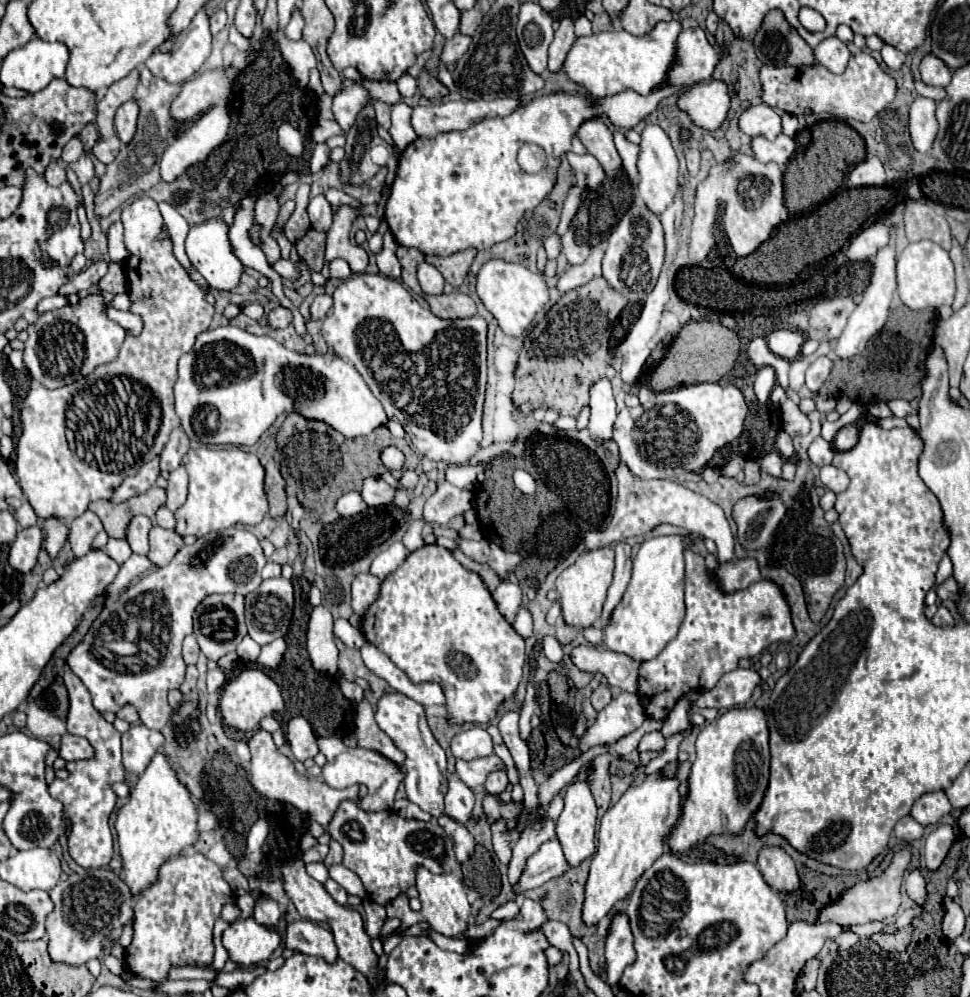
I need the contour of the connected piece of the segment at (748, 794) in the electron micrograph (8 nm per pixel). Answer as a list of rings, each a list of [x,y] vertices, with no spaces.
[[[757,707],[751,709],[729,709],[719,717],[719,721],[711,721],[701,729],[697,737],[697,755],[691,765],[689,775],[689,791],[685,793],[679,821],[665,835],[663,845],[669,853],[683,853],[689,849],[697,849],[711,835],[741,835],[747,823],[757,813],[769,783],[769,729],[765,721],[765,713]]]

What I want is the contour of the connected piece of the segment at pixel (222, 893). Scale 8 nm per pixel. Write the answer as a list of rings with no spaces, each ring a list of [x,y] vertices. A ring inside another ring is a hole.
[[[203,853],[191,857],[177,855],[161,865],[155,883],[151,883],[135,901],[133,941],[127,947],[127,969],[145,979],[165,981],[171,965],[211,967],[213,961],[213,925],[221,915],[221,907],[231,897],[219,865]]]

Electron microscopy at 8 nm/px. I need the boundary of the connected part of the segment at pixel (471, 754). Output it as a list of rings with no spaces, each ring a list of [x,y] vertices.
[[[471,727],[467,731],[461,731],[451,741],[451,751],[455,757],[471,761],[477,757],[487,757],[493,753],[491,735],[483,727]]]

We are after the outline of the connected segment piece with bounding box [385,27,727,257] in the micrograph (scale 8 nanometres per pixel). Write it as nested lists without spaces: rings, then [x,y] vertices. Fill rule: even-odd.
[[[701,27],[685,29],[679,39],[677,39],[677,65],[669,71],[669,83],[661,89],[655,89],[651,95],[643,97],[633,91],[623,91],[613,97],[601,99],[597,103],[591,103],[583,95],[565,95],[565,93],[555,93],[555,95],[541,95],[533,101],[529,101],[525,107],[519,107],[515,113],[503,117],[503,119],[485,119],[465,131],[449,131],[445,135],[435,135],[431,139],[415,139],[399,159],[399,169],[397,177],[391,185],[391,195],[387,201],[387,211],[385,219],[387,225],[391,227],[391,233],[395,241],[403,247],[415,247],[423,255],[437,255],[437,257],[447,257],[457,251],[463,251],[467,247],[475,249],[489,249],[495,243],[507,241],[515,235],[515,225],[523,217],[527,209],[535,209],[553,189],[555,185],[555,175],[557,167],[561,163],[561,157],[567,151],[575,151],[577,155],[585,153],[583,143],[575,137],[577,127],[593,117],[605,113],[613,125],[617,127],[635,127],[645,115],[657,109],[659,101],[673,95],[685,85],[691,85],[695,81],[709,79],[717,63],[727,55],[727,45],[723,43],[709,43],[705,37],[705,31]],[[523,143],[535,143],[545,149],[547,153],[547,171],[539,173],[525,173],[519,163],[517,163],[517,151]]]

